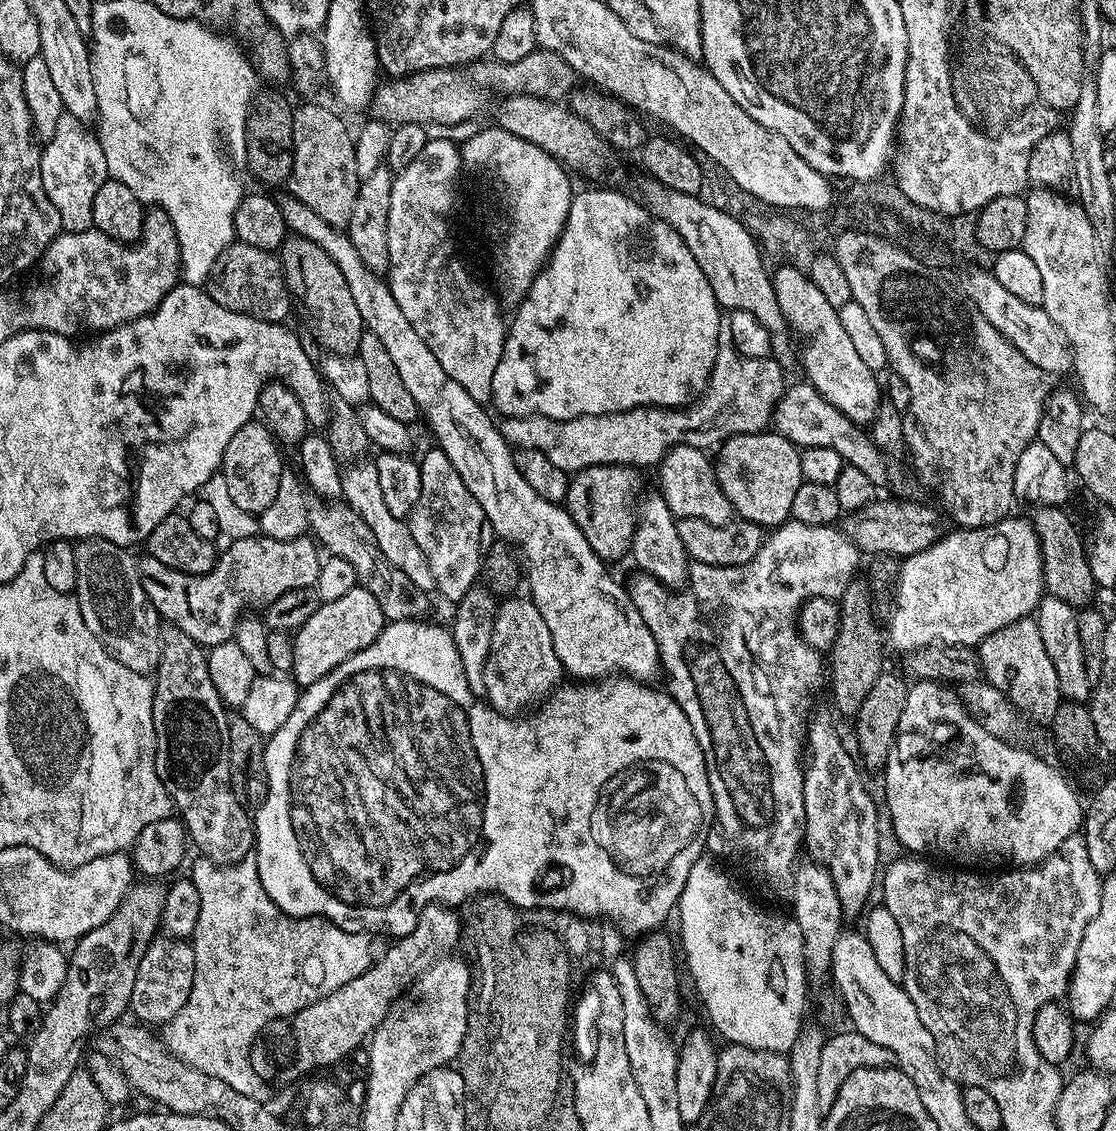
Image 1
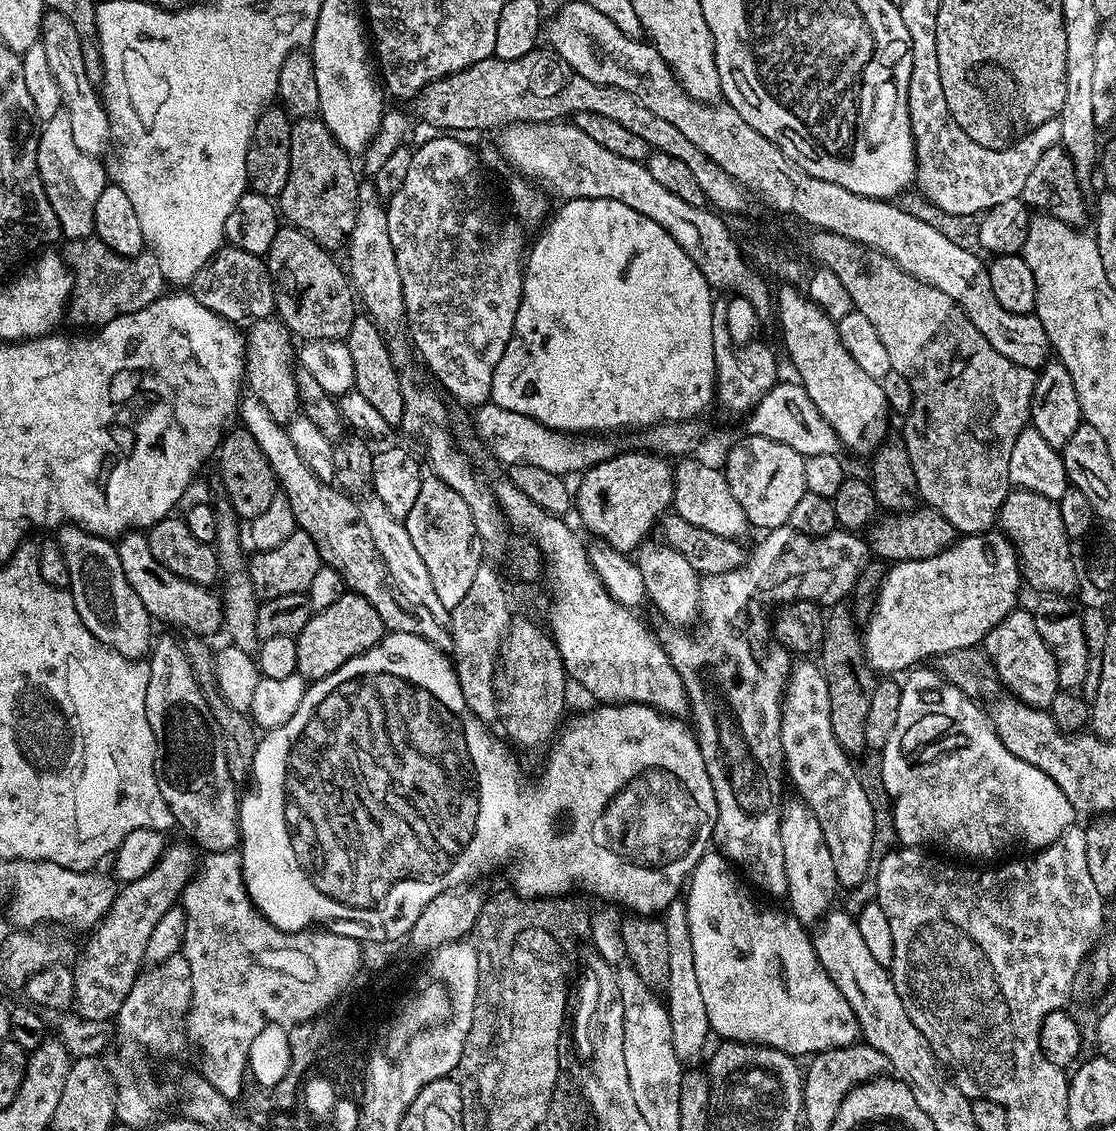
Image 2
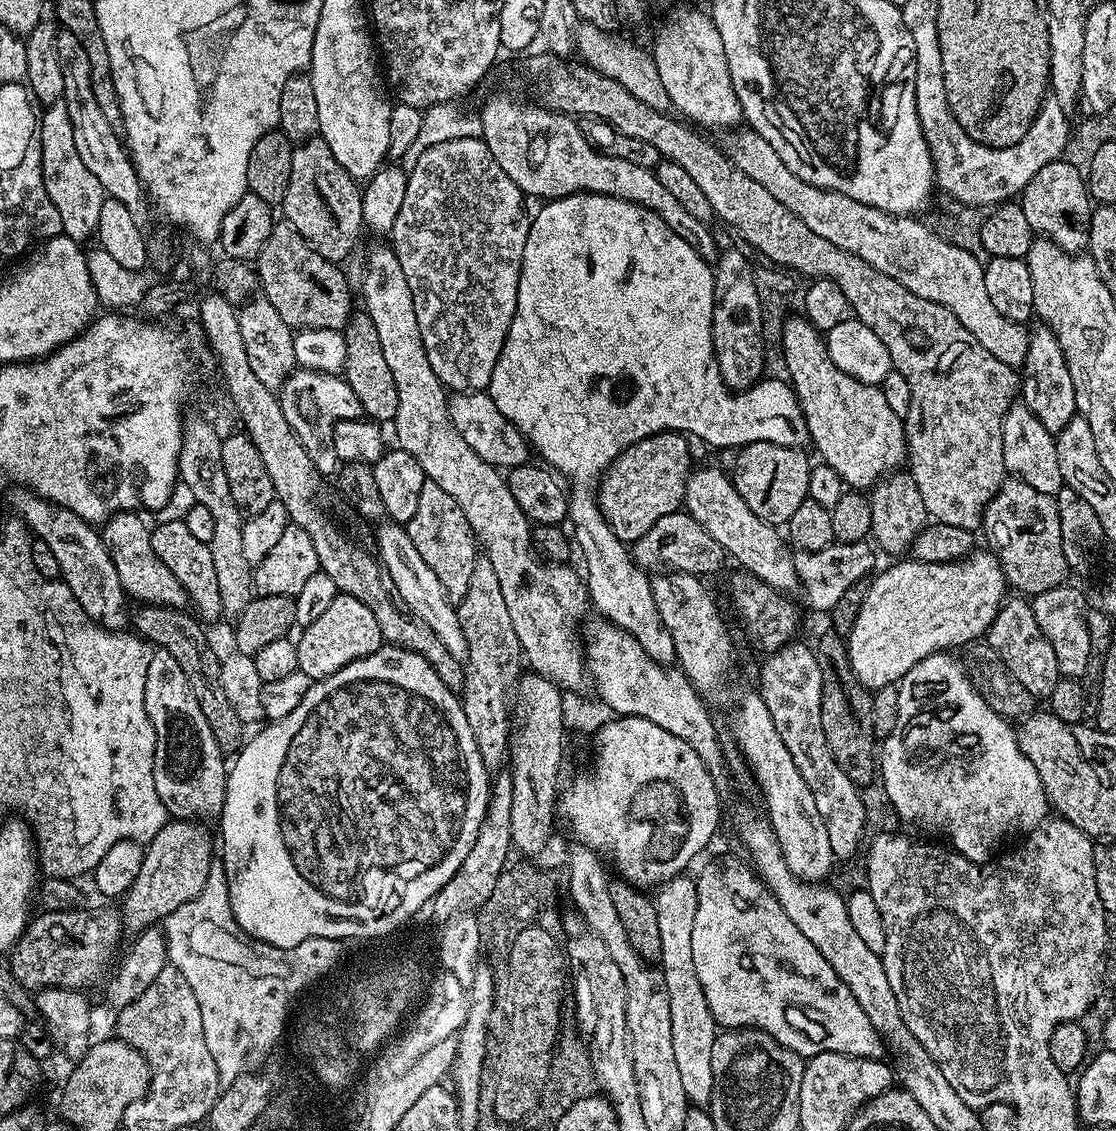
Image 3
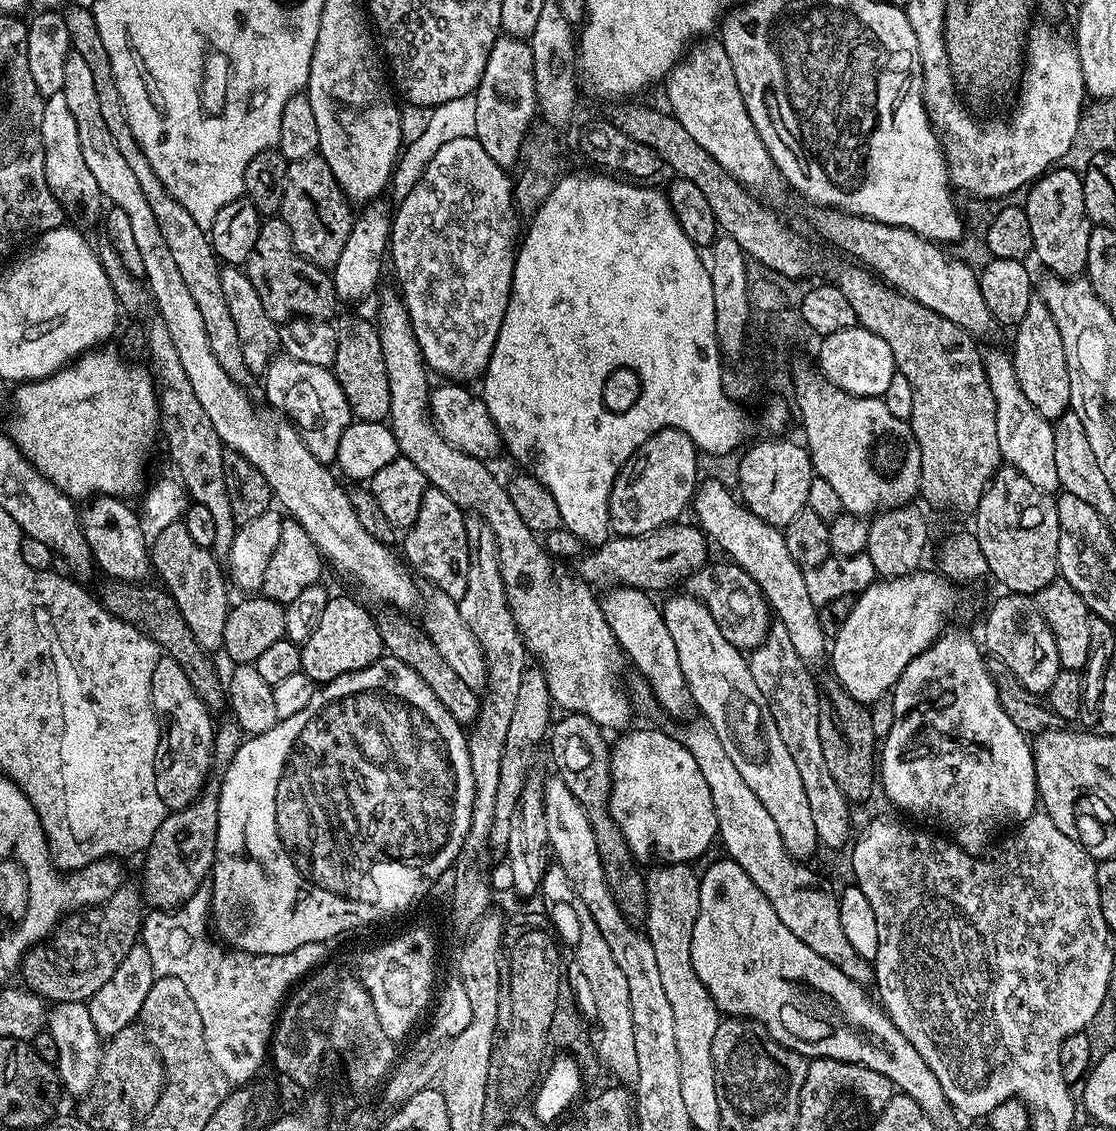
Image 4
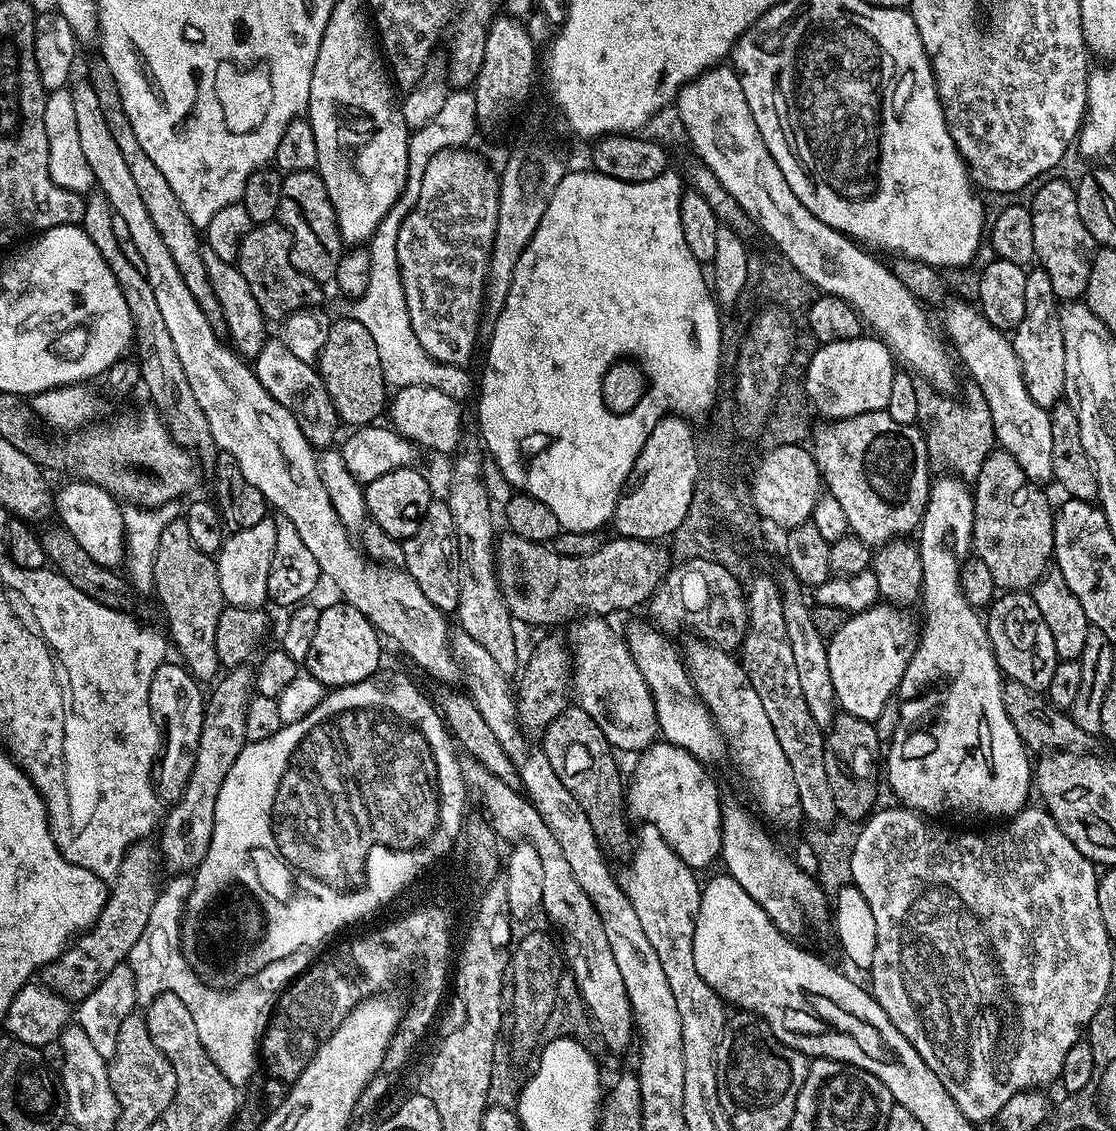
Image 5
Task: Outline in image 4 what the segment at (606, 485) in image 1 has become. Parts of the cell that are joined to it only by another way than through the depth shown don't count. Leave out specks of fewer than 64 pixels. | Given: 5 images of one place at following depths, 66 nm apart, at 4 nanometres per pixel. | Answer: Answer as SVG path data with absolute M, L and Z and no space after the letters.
M663 428L655 432L622 466L622 470L614 478L608 503L608 523L616 536L648 536L654 530L665 528L667 524L679 521L680 516L689 507L690 501L698 487L696 472L696 456L698 449L685 432L677 428Z

